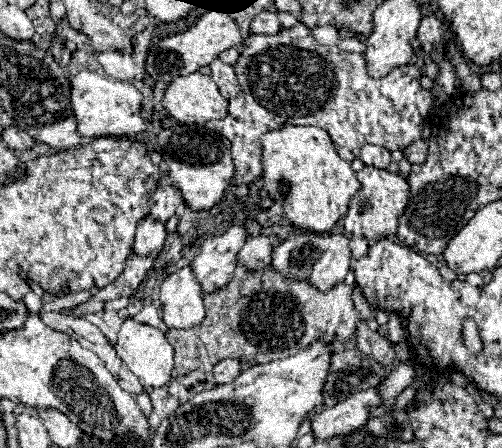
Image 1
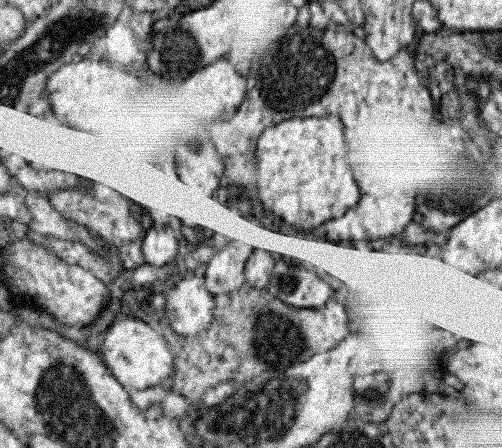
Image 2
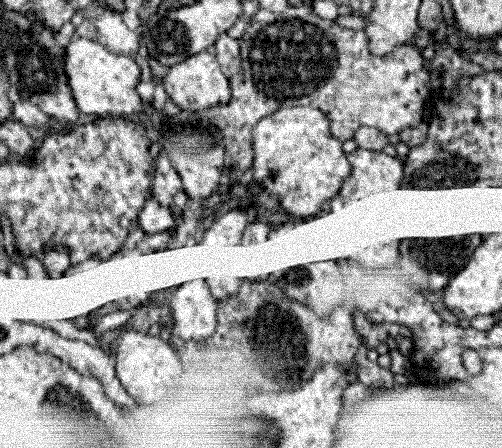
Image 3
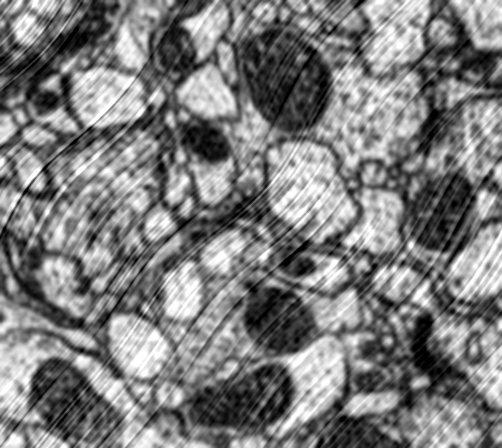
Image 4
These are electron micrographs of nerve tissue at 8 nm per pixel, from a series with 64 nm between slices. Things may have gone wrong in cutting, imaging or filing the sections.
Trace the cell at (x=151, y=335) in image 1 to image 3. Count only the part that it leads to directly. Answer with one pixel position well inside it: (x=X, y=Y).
(x=147, y=367)

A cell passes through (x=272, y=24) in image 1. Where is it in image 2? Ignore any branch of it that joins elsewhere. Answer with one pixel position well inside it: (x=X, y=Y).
(x=284, y=16)

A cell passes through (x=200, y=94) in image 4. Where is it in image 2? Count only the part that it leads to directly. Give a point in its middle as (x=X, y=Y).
(x=217, y=93)

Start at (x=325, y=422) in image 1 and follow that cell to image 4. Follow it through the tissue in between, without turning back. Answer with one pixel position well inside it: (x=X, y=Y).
(x=358, y=407)

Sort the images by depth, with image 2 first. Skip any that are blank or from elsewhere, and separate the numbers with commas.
2, 4, 3, 1

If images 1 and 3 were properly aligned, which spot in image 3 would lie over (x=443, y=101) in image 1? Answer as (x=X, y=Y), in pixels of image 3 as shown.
(x=442, y=80)

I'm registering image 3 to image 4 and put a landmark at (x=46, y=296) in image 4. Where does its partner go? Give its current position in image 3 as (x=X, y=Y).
(x=45, y=274)

